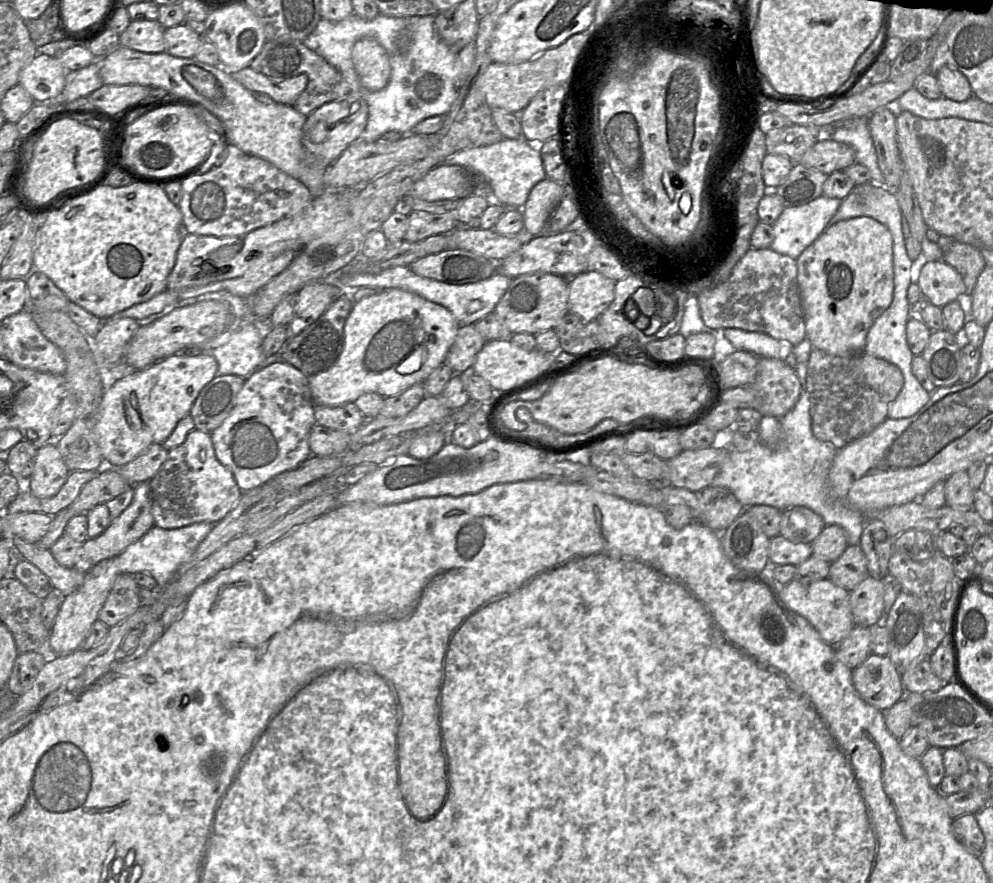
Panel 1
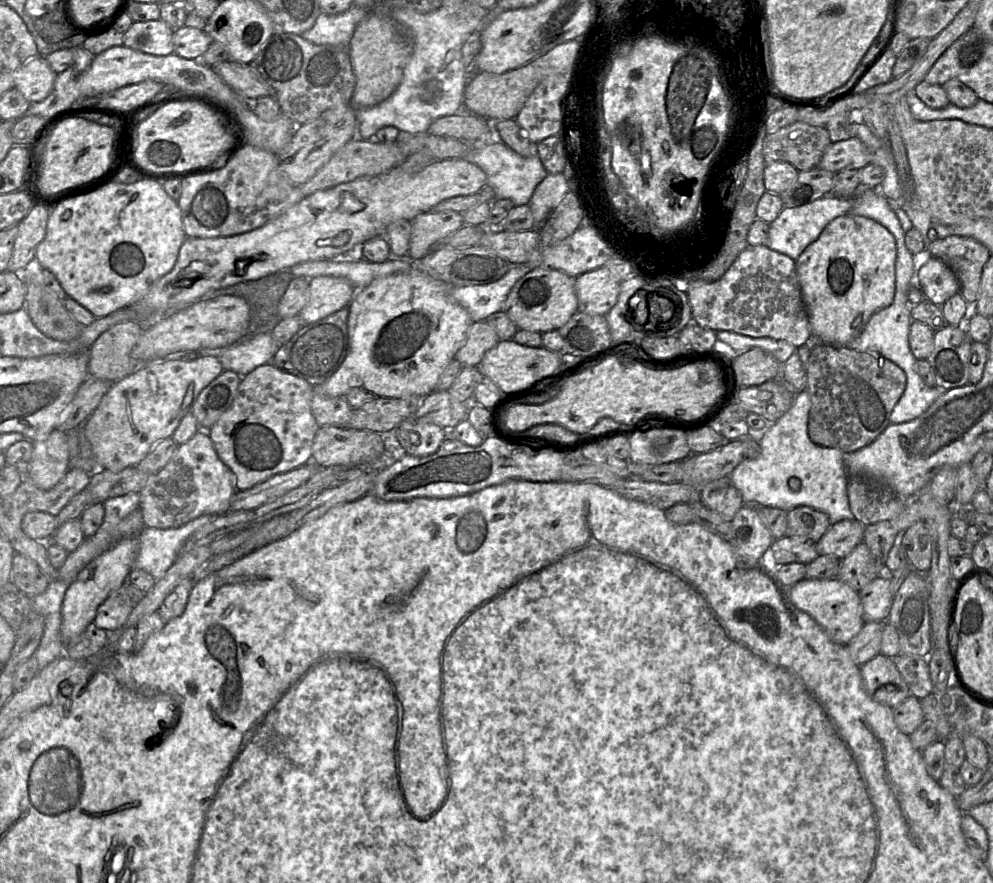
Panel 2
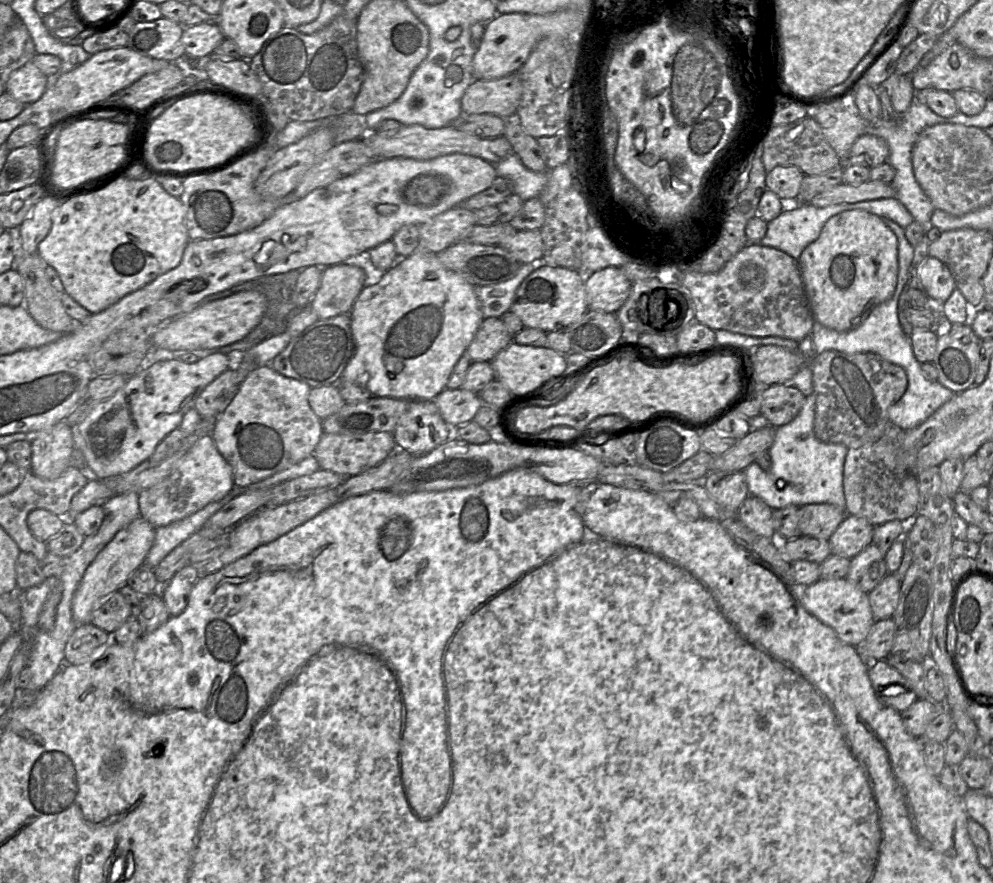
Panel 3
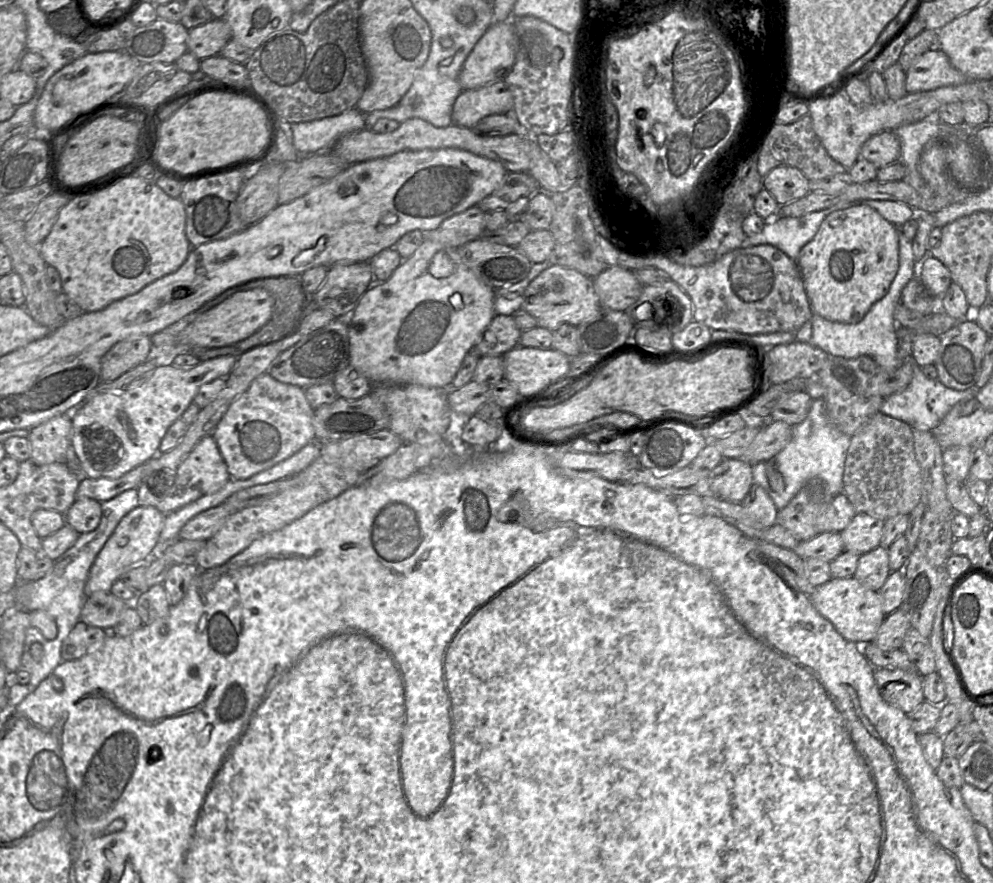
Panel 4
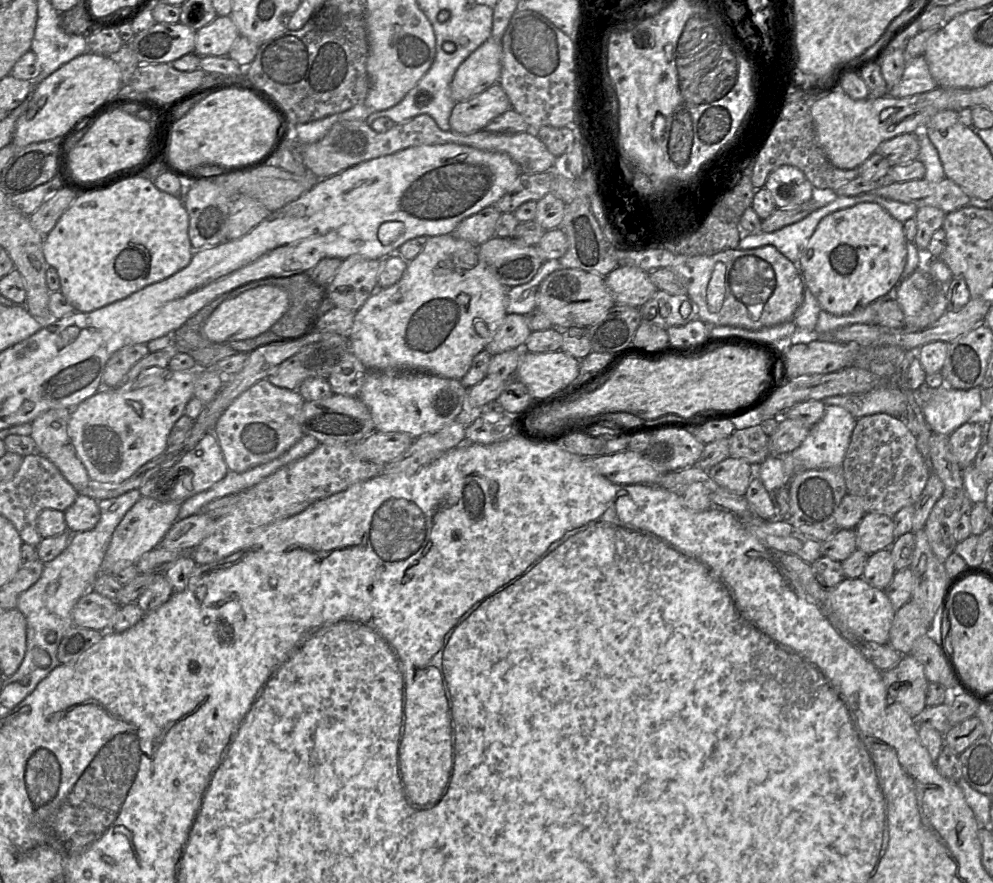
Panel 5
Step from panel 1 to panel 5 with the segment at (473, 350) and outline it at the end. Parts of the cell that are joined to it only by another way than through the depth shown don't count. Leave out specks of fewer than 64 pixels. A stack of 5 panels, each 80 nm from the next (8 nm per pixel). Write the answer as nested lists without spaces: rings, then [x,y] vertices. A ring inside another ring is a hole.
[[[507,314],[485,351],[493,356],[508,350],[523,349],[530,334],[524,315]]]

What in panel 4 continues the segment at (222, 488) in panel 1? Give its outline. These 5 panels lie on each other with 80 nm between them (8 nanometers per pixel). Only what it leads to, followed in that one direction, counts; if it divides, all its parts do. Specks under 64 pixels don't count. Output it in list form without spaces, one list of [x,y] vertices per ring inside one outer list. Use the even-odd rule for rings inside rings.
[[[212,434],[203,437],[178,468],[171,471],[176,474],[176,478],[173,485],[164,493],[161,493],[161,490],[165,489],[161,487],[161,471],[156,471],[144,479],[137,488],[139,506],[152,506],[167,515],[204,495],[219,490],[231,478]]]

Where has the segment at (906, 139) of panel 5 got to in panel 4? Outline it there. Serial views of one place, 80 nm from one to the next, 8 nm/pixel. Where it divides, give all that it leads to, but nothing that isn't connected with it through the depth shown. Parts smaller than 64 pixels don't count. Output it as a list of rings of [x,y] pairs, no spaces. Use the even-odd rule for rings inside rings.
[[[885,131],[870,137],[861,147],[860,158],[873,163],[878,169],[898,162],[900,140],[895,131]]]

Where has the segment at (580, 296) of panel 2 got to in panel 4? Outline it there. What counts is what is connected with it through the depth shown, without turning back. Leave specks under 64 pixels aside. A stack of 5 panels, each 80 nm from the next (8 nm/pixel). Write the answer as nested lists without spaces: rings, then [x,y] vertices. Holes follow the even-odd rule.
[[[609,266],[592,281],[602,308],[608,310],[625,311],[643,288],[633,271],[617,266]]]

